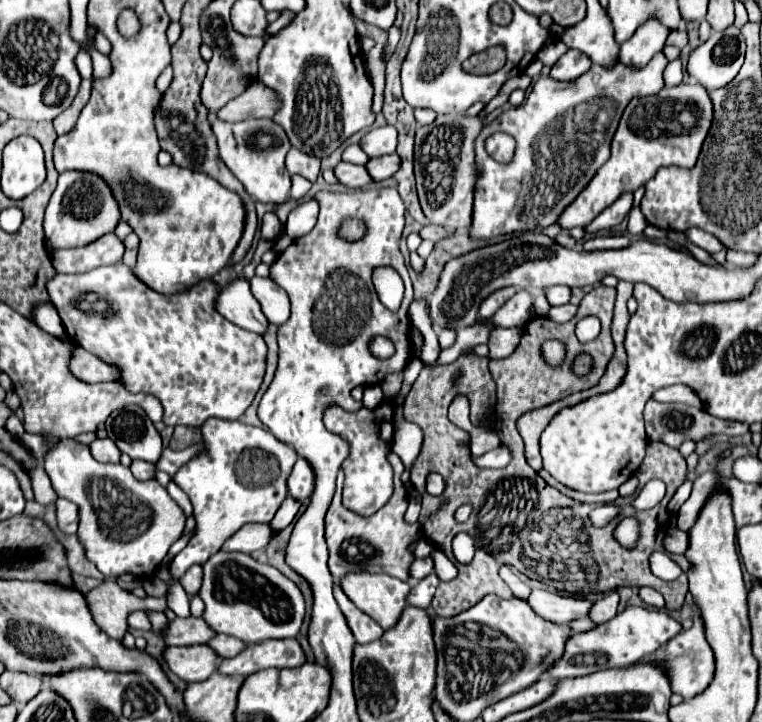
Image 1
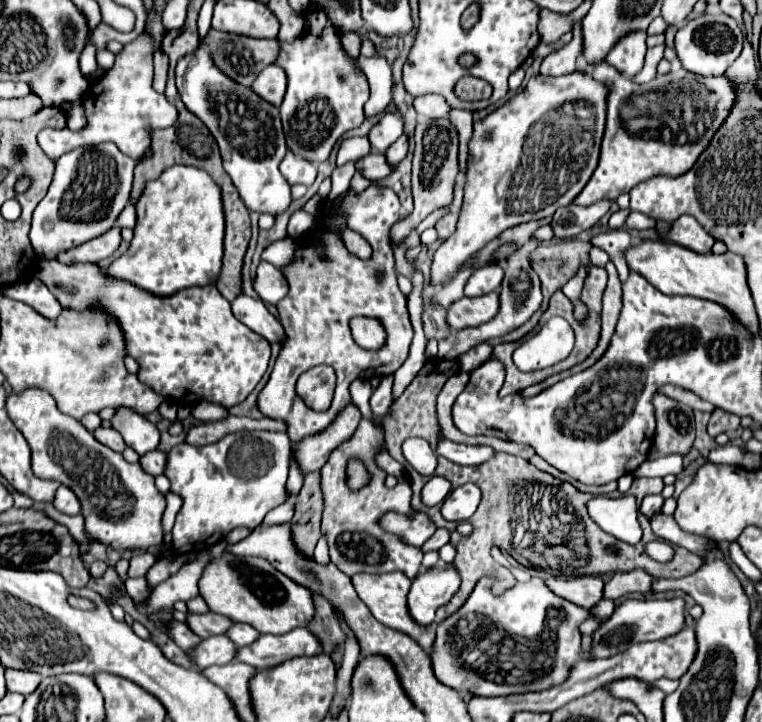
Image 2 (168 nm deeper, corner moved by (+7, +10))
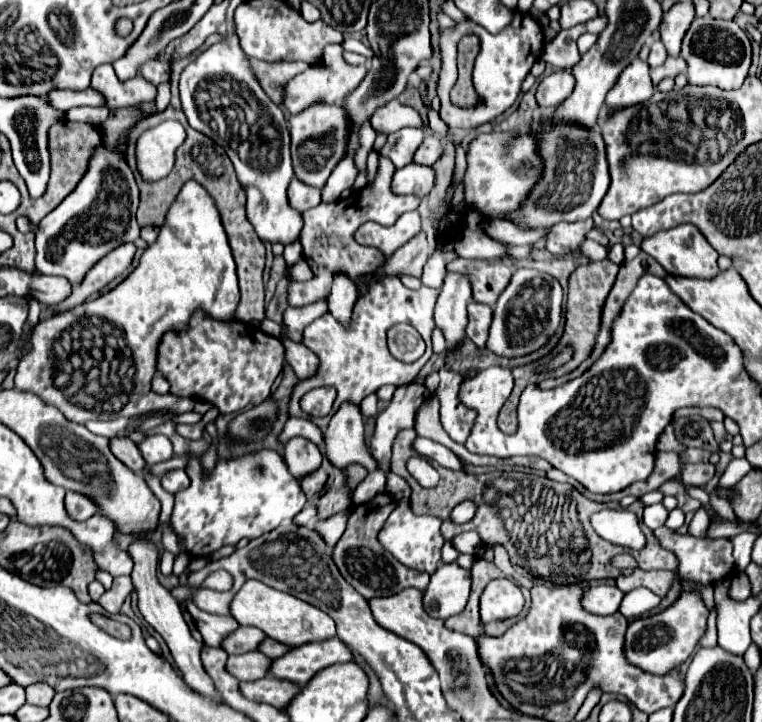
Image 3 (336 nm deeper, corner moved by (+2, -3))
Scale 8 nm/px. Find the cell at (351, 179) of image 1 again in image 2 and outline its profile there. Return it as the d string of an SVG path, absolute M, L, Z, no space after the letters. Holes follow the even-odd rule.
M369 153L365 157L361 157L357 163L355 163L357 171L369 179L369 181L379 181L383 177L387 177L387 173L391 173L391 165L387 165L387 159L383 157L383 153Z

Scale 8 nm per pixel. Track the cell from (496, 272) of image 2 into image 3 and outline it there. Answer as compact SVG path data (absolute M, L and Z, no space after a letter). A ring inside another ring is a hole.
M458 258L456 262L448 264L448 270L466 274L470 278L470 284L472 284L472 298L476 302L488 304L492 308L514 274L512 264L500 262L500 260L488 262L488 260Z

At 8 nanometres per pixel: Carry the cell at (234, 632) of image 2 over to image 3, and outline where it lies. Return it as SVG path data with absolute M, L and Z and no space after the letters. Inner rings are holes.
M266 638L266 640L264 640L264 646L260 646L260 652L268 654L272 660L276 660L276 658L284 656L288 650L290 650L290 646L284 646L282 642L272 640L272 638Z

